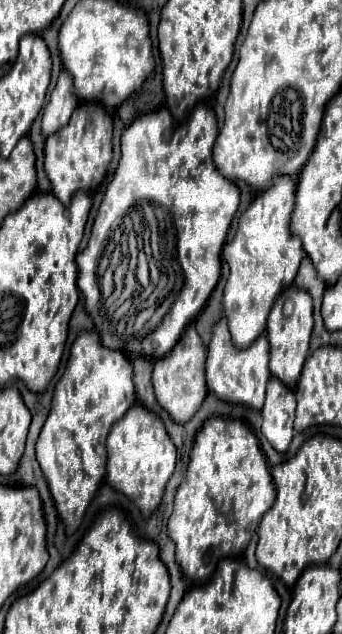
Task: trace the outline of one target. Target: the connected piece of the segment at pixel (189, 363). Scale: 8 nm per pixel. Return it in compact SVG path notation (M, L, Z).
M187 327L187 331L181 335L179 343L175 345L175 351L171 355L165 355L155 363L153 369L153 387L157 401L161 407L171 415L175 423L187 423L191 415L195 415L207 397L207 381L205 381L205 359L207 359L207 347L203 345L199 333L195 327Z

